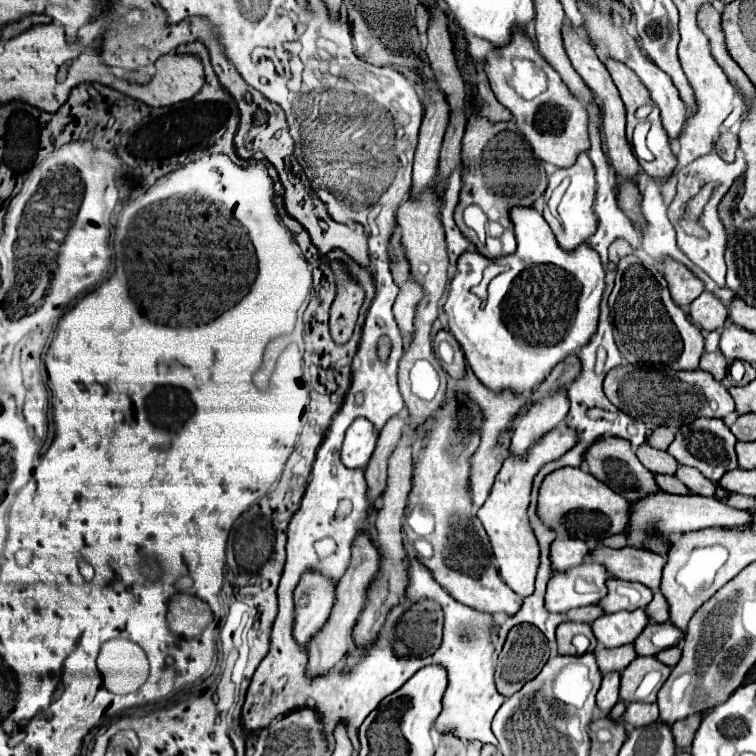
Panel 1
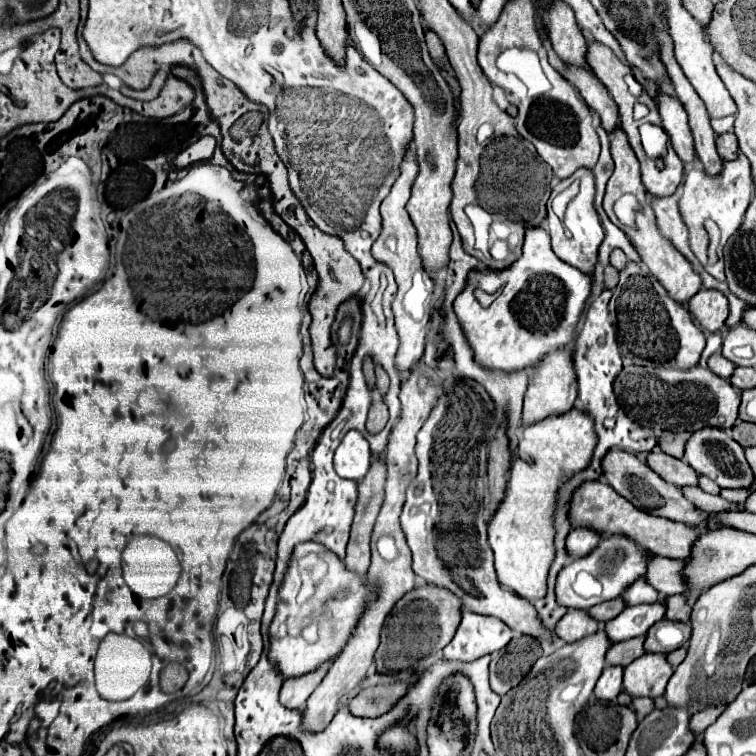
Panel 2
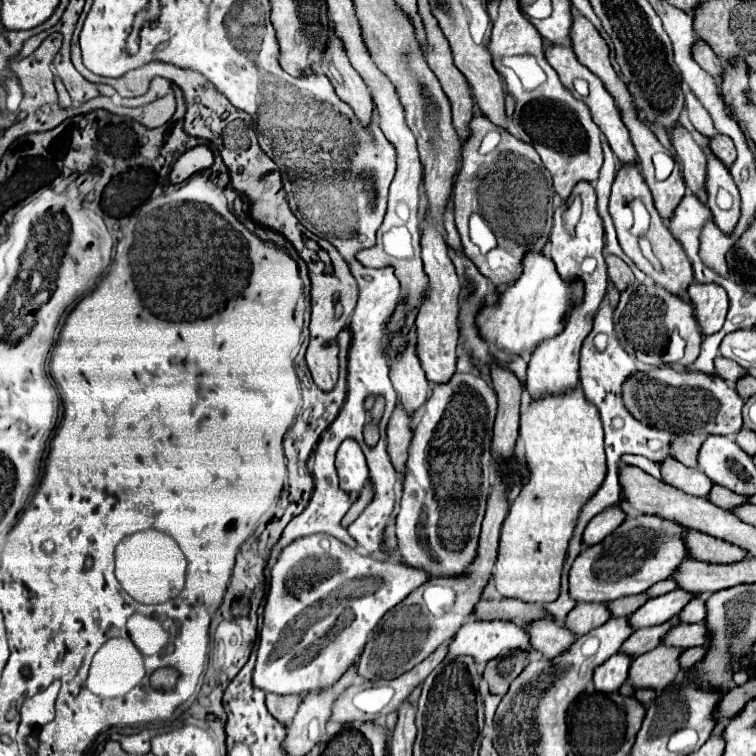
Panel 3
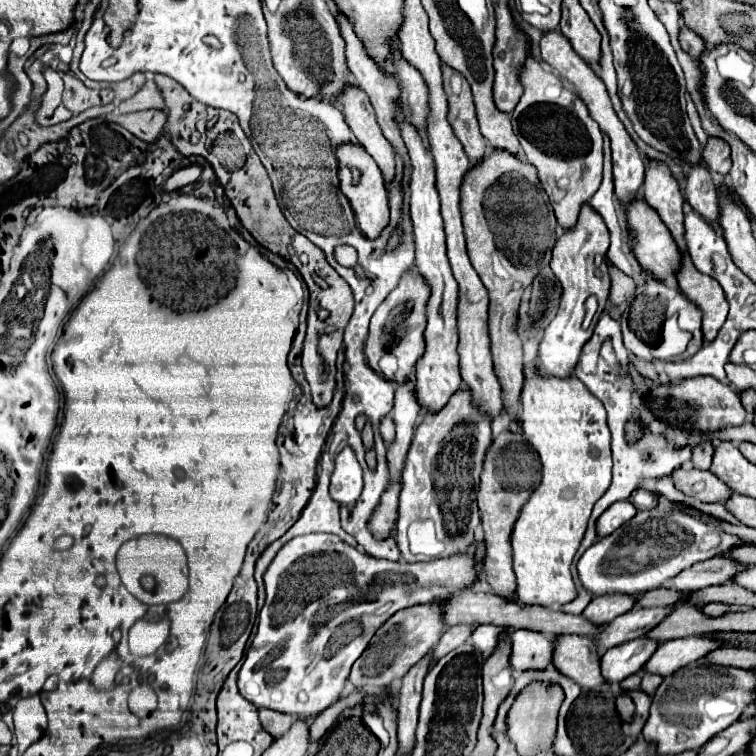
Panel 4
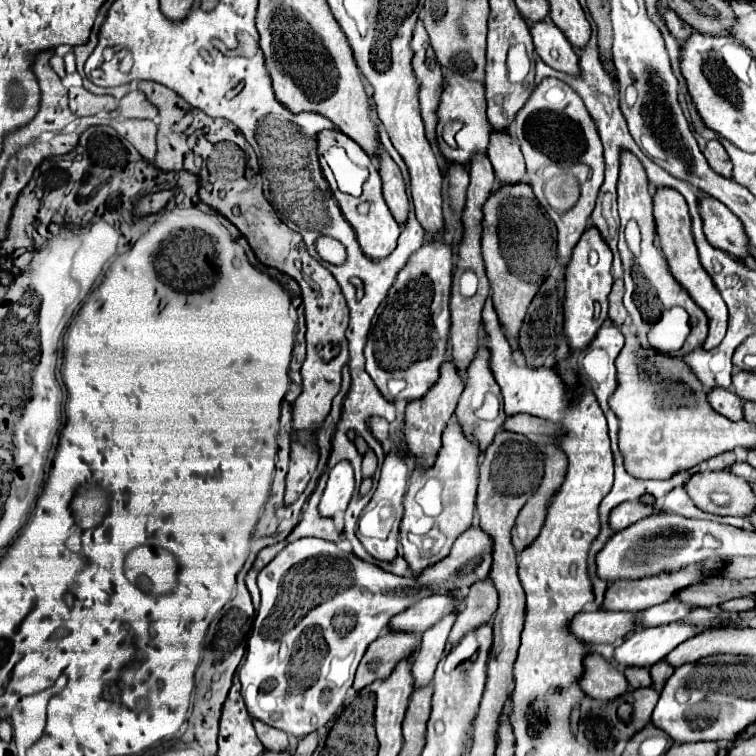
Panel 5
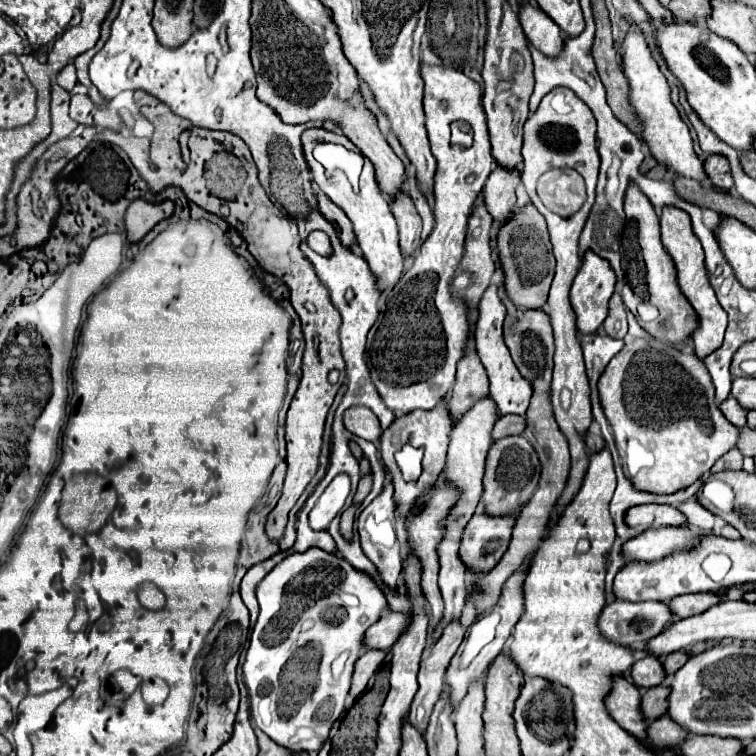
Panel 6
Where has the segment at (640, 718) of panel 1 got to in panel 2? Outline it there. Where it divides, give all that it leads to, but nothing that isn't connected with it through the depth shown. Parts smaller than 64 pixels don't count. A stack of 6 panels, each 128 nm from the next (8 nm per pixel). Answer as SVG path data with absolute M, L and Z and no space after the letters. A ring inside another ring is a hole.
M634 698L632 708L638 714L638 718L644 718L654 710L654 700L650 700L650 698Z

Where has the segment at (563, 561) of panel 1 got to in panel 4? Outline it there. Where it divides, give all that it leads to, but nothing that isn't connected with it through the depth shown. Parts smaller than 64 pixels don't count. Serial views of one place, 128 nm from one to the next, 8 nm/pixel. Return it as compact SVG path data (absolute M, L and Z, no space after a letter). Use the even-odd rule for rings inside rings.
M628 500L612 504L612 506L598 518L598 522L596 522L596 534L598 534L598 538L608 536L612 530L616 530L616 528L620 528L622 524L626 524L634 514L636 514L636 508L634 508Z

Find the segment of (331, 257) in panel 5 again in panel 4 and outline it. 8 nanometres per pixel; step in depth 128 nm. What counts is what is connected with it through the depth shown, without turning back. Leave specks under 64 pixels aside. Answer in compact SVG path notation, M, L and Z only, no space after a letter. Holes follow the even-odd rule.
M340 246L340 250L336 250L336 260L342 266L354 266L358 262L358 252L352 246Z

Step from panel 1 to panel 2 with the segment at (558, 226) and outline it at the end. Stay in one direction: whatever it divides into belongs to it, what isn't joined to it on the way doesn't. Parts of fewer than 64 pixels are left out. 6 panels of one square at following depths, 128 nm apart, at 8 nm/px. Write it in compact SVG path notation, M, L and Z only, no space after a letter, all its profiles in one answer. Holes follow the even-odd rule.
M578 168L572 174L572 180L580 180L580 190L578 194L570 200L566 214L564 214L564 226L570 232L570 236L552 236L552 250L556 252L556 256L564 262L568 262L570 266L578 266L580 270L592 274L594 272L594 264L596 264L596 248L600 246L600 240L604 238L604 230L600 224L600 218L594 210L594 176L588 168Z

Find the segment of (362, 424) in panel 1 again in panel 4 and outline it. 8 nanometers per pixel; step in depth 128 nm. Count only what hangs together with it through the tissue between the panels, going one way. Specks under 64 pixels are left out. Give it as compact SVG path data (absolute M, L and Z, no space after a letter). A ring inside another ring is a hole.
M346 446L336 456L336 468L330 478L330 492L332 498L342 506L352 506L358 496L362 494L364 480L362 480L362 466L350 446Z

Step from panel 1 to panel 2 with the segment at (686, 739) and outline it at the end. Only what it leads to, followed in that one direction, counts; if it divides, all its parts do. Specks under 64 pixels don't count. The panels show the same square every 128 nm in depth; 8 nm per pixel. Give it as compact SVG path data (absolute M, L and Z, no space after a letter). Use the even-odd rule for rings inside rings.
M716 706L716 708L706 708L702 712L696 712L690 716L690 722L688 722L688 728L694 736L700 736L704 732L704 728L708 728L718 716L720 716L720 710L724 710L724 706Z

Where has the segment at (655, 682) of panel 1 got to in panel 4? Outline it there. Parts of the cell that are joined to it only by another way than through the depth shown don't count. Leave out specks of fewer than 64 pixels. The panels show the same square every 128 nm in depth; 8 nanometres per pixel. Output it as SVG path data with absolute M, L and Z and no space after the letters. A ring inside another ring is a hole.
M686 636L678 640L664 642L656 648L656 652L650 656L650 660L640 670L642 674L656 674L656 676L670 676L672 672L680 670L682 666L700 660L710 650L718 648L714 640L708 640L706 636Z

